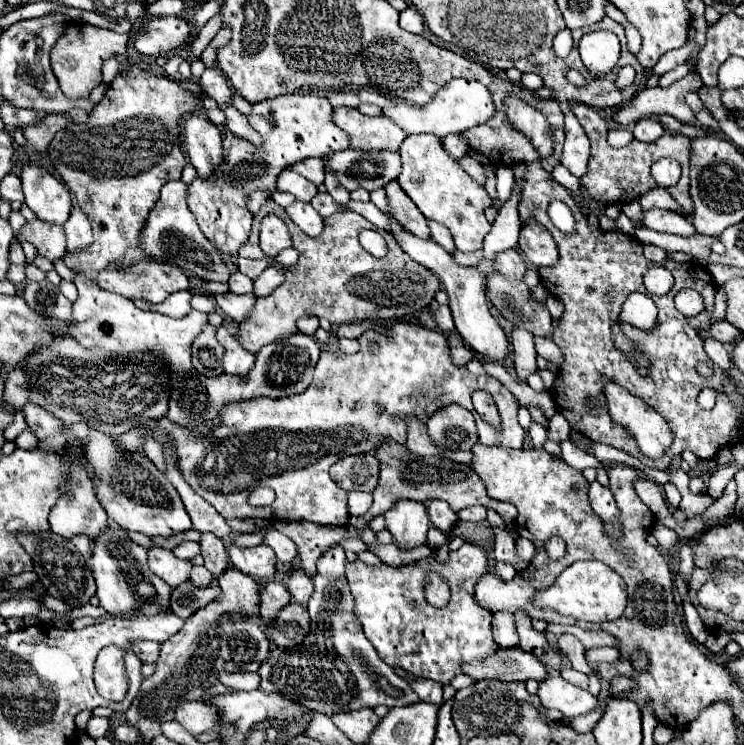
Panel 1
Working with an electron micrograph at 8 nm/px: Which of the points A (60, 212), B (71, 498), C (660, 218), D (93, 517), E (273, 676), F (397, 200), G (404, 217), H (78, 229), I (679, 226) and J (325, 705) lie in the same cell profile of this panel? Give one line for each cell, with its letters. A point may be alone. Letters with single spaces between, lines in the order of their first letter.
A
B D
C I
E J
F G
H

